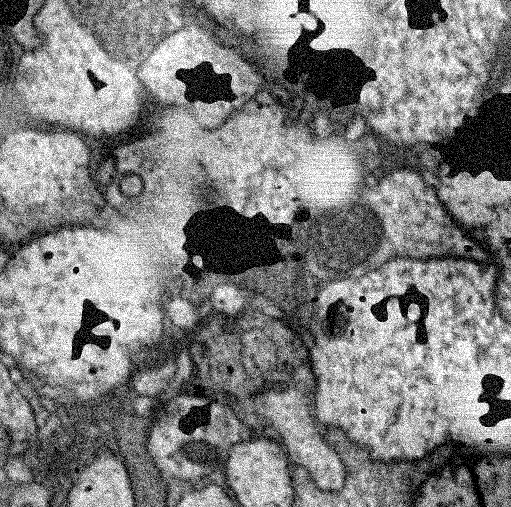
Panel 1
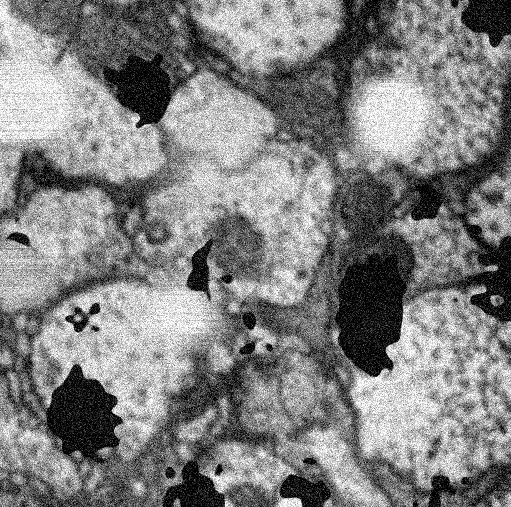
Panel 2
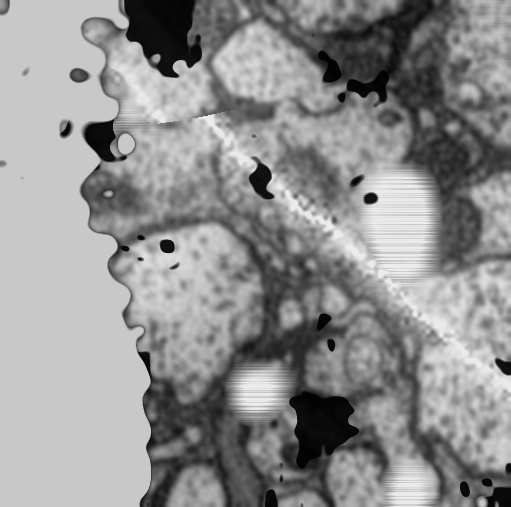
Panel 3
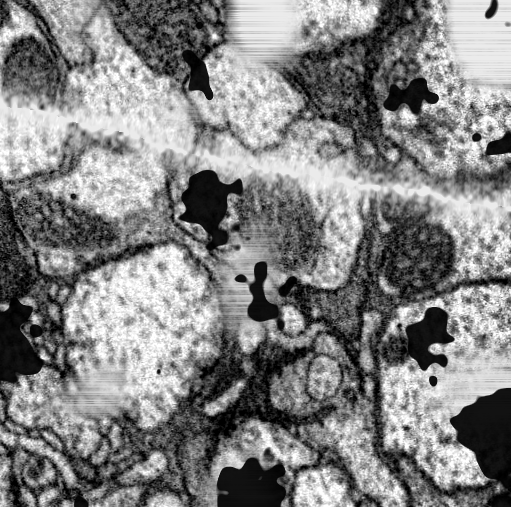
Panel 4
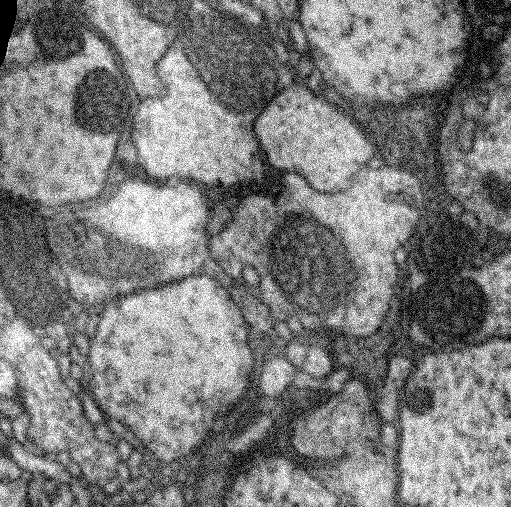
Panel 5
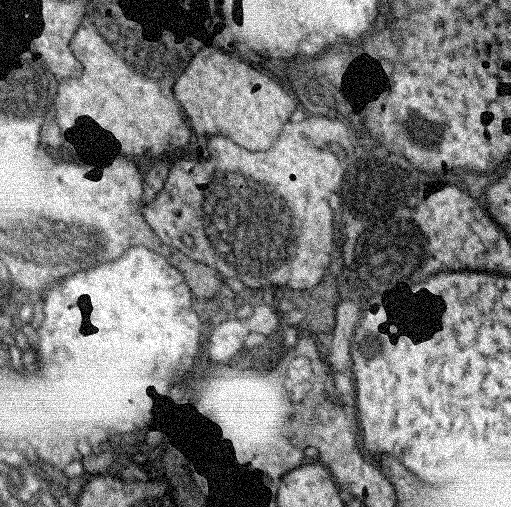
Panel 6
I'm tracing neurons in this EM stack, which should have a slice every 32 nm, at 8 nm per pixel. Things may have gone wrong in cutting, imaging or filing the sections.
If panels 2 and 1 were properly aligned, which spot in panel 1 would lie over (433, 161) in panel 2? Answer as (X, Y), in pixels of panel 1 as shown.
(412, 133)

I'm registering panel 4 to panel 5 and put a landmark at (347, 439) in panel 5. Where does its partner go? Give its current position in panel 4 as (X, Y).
(326, 394)

